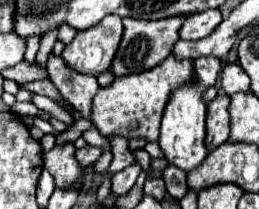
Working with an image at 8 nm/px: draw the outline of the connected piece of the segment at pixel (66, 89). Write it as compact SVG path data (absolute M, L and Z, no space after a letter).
M54 53L48 55L46 67L48 67L48 73L50 73L52 83L58 87L58 91L62 93L62 97L66 101L70 101L74 105L74 109L84 119L88 119L90 113L92 113L92 101L94 101L94 97L96 97L96 93L100 89L98 83L96 83L96 77L74 73Z

